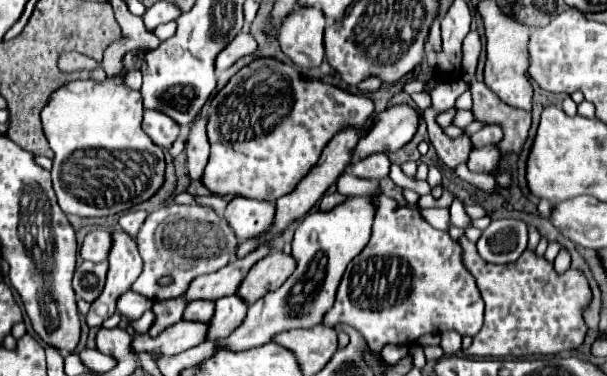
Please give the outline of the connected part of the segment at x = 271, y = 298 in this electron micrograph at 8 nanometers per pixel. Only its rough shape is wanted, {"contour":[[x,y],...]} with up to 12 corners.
{"contour":[[378,195],[308,213],[294,273],[254,305],[220,349],[270,343],[332,307],[366,247]]}

